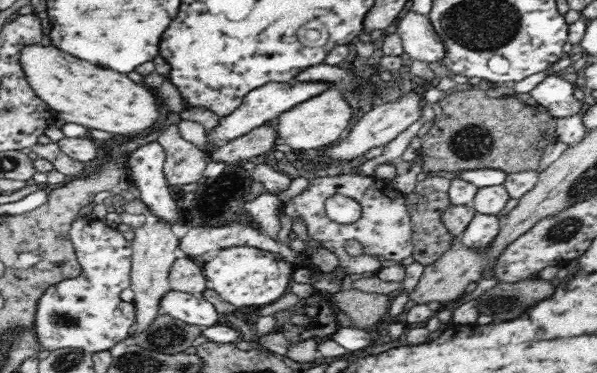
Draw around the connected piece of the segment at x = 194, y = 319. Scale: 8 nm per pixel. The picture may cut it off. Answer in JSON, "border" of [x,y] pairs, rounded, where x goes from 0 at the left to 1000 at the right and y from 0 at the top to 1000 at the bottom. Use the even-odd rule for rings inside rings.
{"border":[[[295,777],[270,796],[266,836],[338,879],[357,874],[367,858],[363,828],[338,794]]]}

